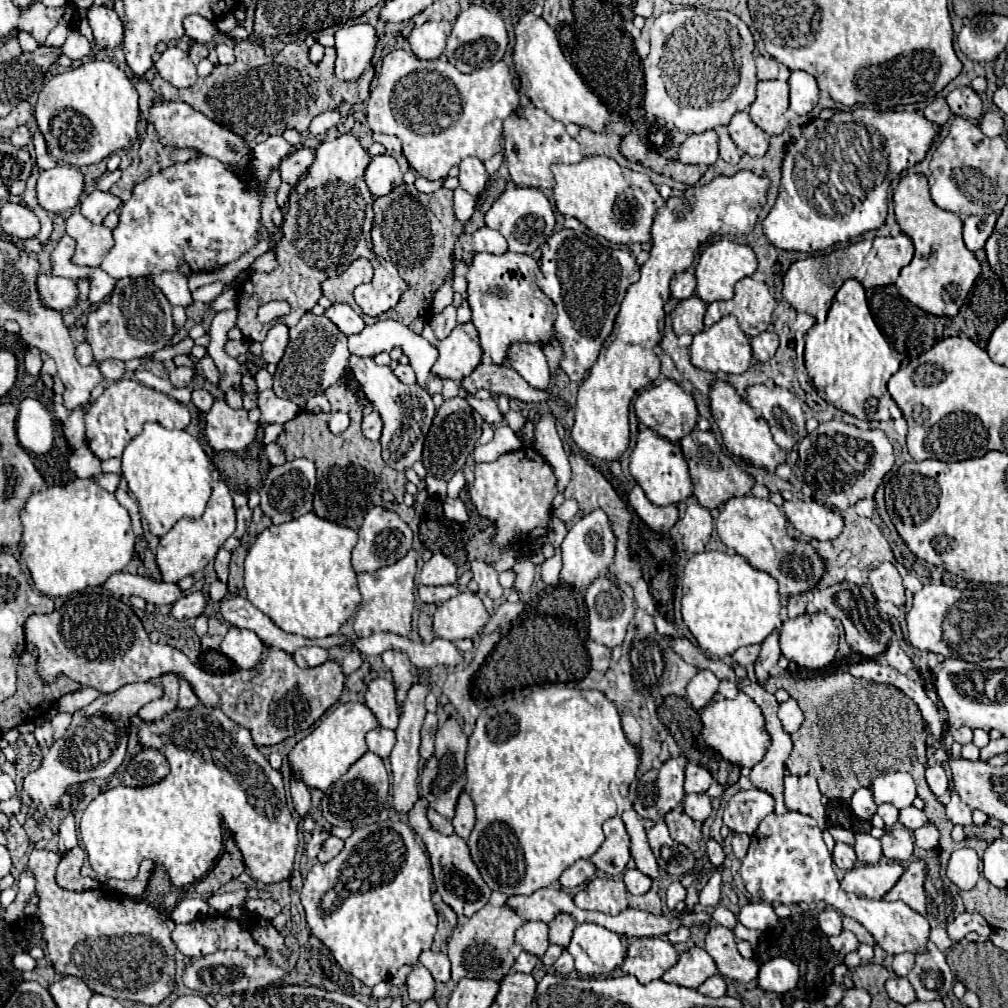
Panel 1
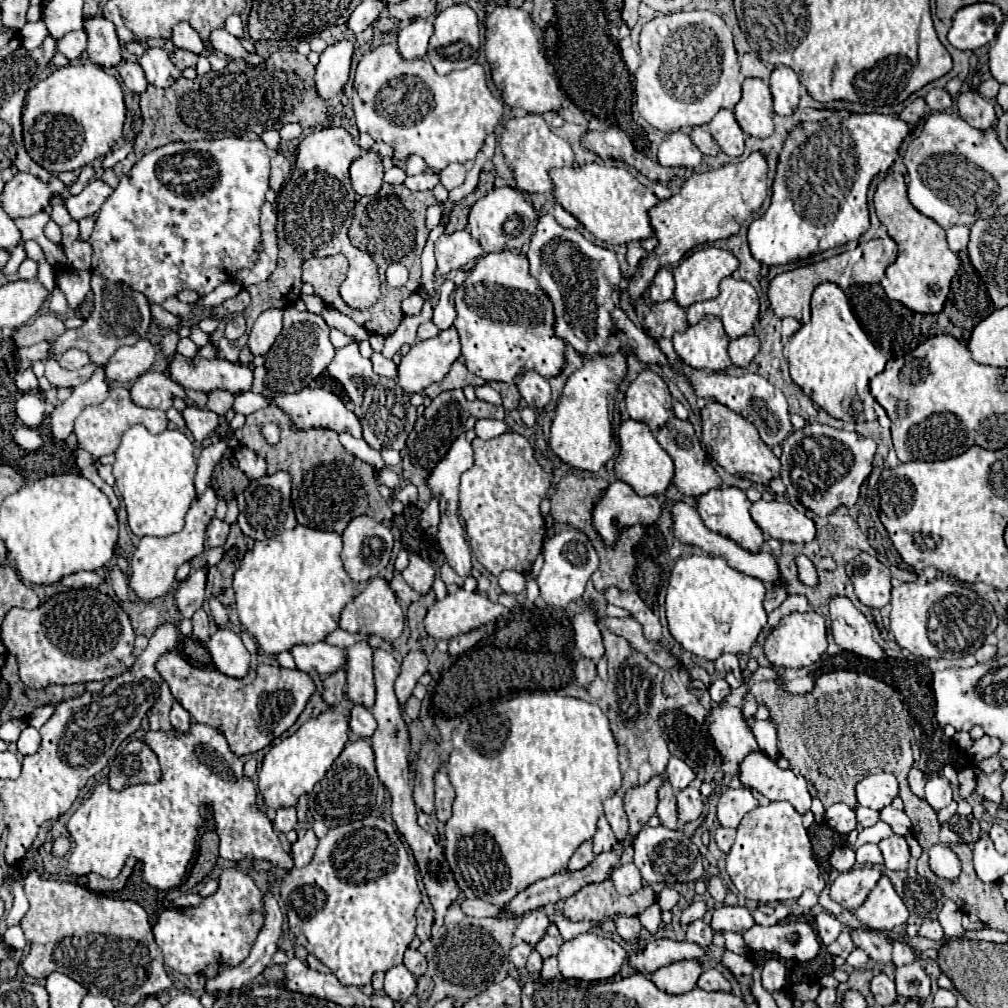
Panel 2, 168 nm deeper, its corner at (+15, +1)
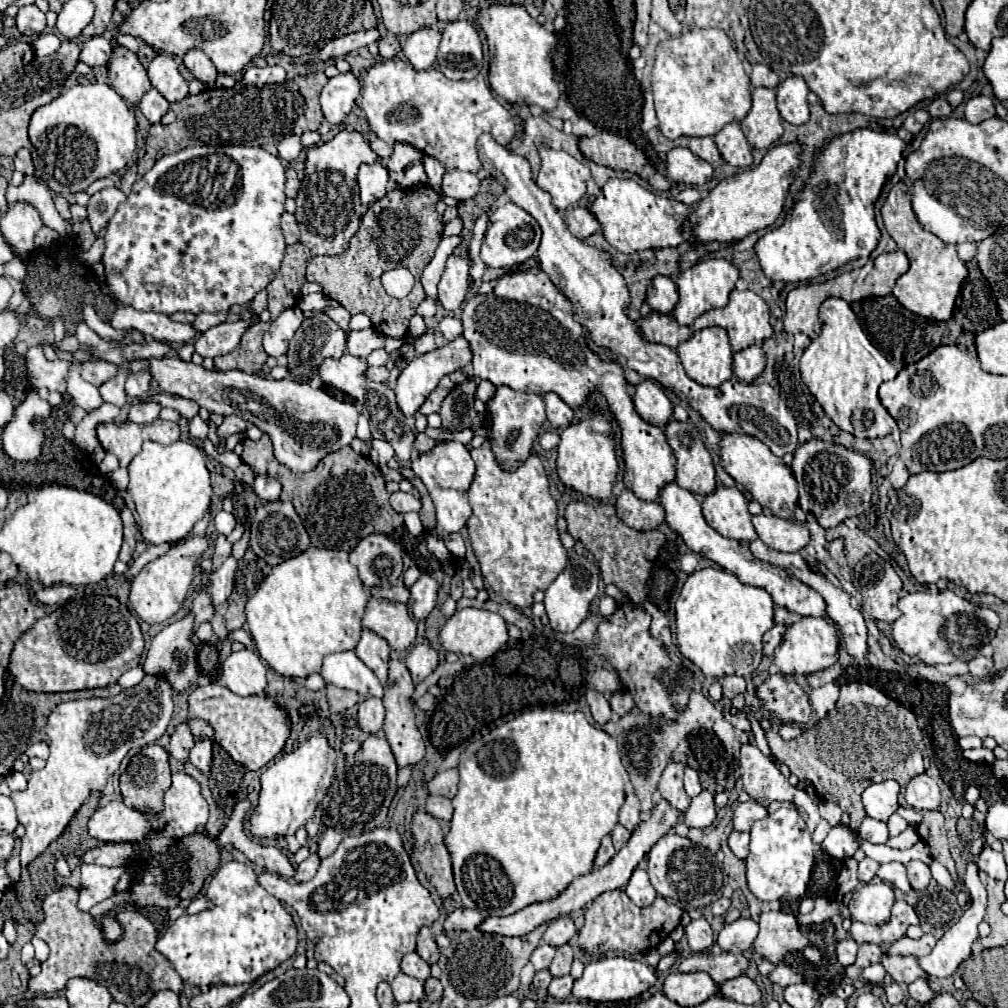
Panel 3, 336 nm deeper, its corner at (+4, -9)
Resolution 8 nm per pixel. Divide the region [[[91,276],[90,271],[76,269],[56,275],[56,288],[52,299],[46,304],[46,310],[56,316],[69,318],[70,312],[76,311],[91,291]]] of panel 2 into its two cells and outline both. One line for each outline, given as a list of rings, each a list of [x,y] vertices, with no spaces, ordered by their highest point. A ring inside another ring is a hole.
[[[76,269],[56,275],[56,287],[65,295],[71,313],[81,306],[86,294],[91,291],[91,276],[90,271]]]
[[[59,287],[54,288],[52,299],[46,304],[46,310],[55,313],[56,316],[69,318],[70,308],[68,308],[65,295],[61,292]]]

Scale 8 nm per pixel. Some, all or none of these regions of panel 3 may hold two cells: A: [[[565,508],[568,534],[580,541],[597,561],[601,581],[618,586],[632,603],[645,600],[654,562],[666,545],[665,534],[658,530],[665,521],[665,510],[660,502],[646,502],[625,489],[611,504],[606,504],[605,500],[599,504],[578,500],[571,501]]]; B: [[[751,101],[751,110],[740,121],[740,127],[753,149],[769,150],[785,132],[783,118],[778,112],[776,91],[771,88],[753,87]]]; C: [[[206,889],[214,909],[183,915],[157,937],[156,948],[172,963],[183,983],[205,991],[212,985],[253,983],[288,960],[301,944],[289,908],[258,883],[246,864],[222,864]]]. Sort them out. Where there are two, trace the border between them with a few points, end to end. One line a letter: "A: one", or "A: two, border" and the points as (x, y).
A: two, border (614, 502), (617, 517), (628, 526), (639, 532), (657, 529)
B: one
C: one

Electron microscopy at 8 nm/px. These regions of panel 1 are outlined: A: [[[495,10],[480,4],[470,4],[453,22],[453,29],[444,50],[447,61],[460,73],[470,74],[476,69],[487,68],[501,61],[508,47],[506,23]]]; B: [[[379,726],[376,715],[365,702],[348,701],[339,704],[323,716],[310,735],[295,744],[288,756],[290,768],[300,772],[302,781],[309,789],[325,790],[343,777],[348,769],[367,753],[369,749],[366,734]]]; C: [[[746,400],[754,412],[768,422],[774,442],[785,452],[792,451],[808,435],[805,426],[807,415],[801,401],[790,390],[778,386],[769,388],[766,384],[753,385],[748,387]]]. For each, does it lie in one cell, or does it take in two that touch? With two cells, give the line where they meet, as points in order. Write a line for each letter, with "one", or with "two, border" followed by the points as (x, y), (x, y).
A: one
B: one
C: one

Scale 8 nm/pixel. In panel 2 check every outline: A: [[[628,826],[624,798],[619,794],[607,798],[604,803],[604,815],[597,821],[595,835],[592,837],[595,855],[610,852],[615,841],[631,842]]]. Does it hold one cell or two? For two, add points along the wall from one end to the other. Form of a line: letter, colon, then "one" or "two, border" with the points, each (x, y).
A: two, border (603, 815), (606, 817), (616, 840)

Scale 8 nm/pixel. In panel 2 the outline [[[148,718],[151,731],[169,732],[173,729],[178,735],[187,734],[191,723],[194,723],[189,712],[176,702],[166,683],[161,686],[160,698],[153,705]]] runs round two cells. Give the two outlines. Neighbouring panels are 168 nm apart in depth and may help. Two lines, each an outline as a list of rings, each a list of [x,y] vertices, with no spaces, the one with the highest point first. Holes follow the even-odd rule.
[[[164,683],[161,686],[160,698],[157,700],[156,704],[153,705],[153,708],[148,715],[151,731],[169,732],[169,730],[172,729],[170,712],[175,701],[175,697],[173,696],[169,685]]]
[[[176,701],[173,703],[173,707],[171,707],[170,721],[173,731],[177,732],[178,735],[187,734],[191,727],[191,723],[194,723],[189,712],[186,712],[185,708]]]

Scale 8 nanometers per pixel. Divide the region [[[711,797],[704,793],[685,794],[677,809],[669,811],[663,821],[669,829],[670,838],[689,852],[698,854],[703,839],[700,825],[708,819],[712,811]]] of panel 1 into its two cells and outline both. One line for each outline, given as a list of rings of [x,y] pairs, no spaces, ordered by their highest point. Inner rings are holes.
[[[706,792],[685,794],[685,798],[681,803],[681,809],[684,810],[688,817],[691,817],[692,821],[699,825],[713,814],[711,797]]]
[[[681,806],[669,811],[663,817],[663,821],[668,826],[671,839],[684,848],[688,848],[691,853],[700,853],[699,849],[703,839],[700,825],[692,821],[691,817],[688,817],[681,809]]]

